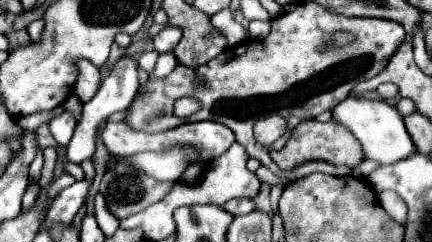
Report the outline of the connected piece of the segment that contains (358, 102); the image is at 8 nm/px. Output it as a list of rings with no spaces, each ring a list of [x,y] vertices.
[[[348,97],[340,105],[332,109],[332,119],[352,131],[352,135],[360,141],[364,147],[366,159],[378,161],[382,165],[392,165],[400,159],[406,159],[408,155],[416,153],[416,147],[404,127],[402,113],[394,107],[384,103],[382,99],[366,99],[366,97]]]

